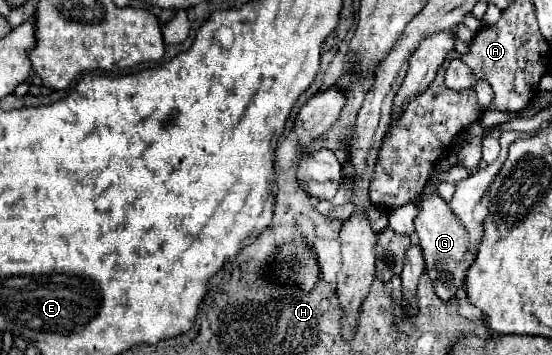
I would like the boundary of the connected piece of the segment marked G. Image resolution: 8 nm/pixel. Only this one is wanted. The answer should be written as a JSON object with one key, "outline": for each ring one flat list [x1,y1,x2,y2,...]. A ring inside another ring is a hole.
{"outline":[[422,190,414,200,410,200,418,206,418,216,414,220,416,224,416,234,420,248,424,250,424,260,426,260,426,270,428,276,434,282,436,294,442,300,450,300,456,296,458,288,464,284,468,264,464,264,464,254,466,254,466,232,460,220,452,214,450,206,434,192]]}

